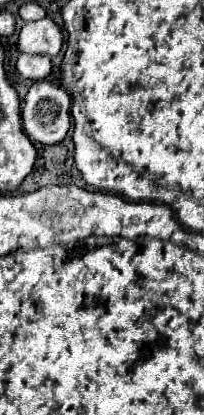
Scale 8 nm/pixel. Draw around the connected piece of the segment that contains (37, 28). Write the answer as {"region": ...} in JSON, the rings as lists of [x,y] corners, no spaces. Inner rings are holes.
{"region":[[[51,18],[27,22],[19,32],[19,50],[21,52],[43,54],[43,56],[55,58],[61,52],[61,46],[63,46],[61,28]]]}

